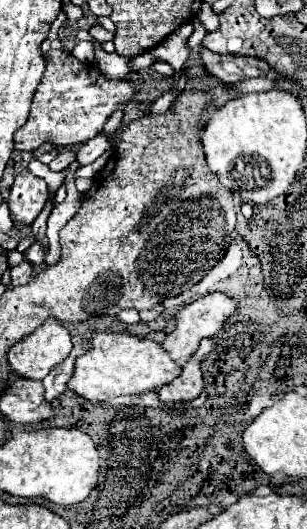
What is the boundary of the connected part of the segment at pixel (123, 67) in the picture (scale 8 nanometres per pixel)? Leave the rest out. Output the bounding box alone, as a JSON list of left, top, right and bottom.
[93,41,131,77]

